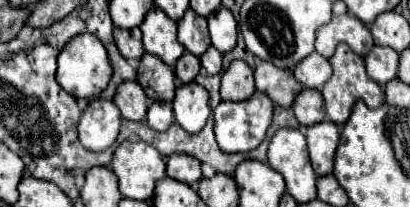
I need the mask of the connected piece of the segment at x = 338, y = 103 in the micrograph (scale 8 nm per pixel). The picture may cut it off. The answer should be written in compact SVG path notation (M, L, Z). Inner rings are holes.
M346 43L338 45L336 53L330 57L330 63L332 63L332 77L324 83L324 109L326 109L326 115L336 123L336 125L344 125L352 113L352 105L362 99L370 109L376 109L384 103L384 89L372 81L368 75L366 75L366 67L364 67L364 59L360 55L356 55Z

